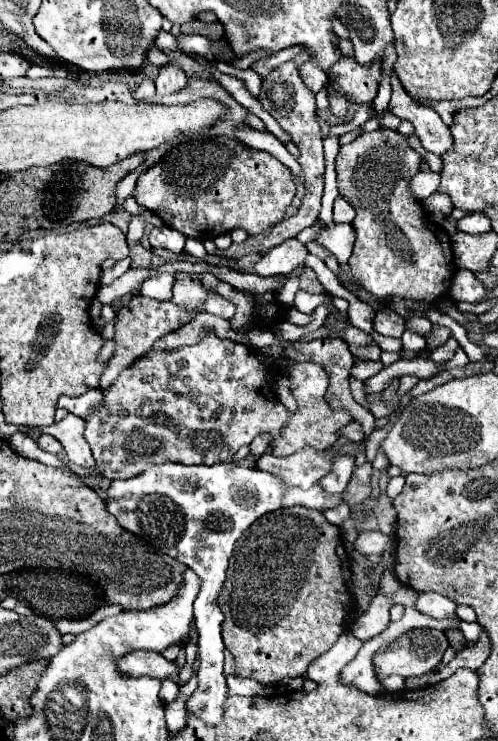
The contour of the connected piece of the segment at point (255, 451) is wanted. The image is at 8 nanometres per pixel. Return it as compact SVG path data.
M258 434L254 440L252 440L252 444L250 444L250 454L254 456L254 458L258 458L258 456L262 456L266 450L268 450L268 442L270 442L270 434Z

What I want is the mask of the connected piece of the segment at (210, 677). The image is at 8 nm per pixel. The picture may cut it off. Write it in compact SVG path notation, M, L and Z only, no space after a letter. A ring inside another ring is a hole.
M164 462L158 466L148 466L142 474L128 480L114 480L108 488L108 512L116 516L118 524L124 530L130 530L136 536L144 536L144 540L150 542L156 550L164 550L164 554L186 564L202 578L202 588L194 602L194 622L200 634L198 688L186 700L186 710L188 714L202 718L206 724L222 722L222 704L226 702L228 690L222 672L224 614L216 600L226 580L228 558L232 554L234 542L254 520L258 520L266 512L296 504L324 512L342 504L342 494L340 498L336 498L336 502L332 502L332 498L324 498L324 490L320 490L318 484L312 486L312 490L290 488L288 492L286 486L280 486L280 482L272 478L272 474L256 468L238 466L234 462L220 462L212 466Z

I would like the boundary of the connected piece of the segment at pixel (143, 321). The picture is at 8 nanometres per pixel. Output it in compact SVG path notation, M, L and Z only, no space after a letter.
M134 296L120 312L116 318L116 332L114 332L114 342L116 342L116 350L106 366L106 372L102 374L100 380L100 390L106 390L116 378L118 374L128 368L130 364L134 364L140 356L144 356L148 352L148 348L162 336L178 330L180 326L184 326L188 320L192 320L192 312L180 310L176 304L172 302L158 302L152 298L144 298L144 296Z

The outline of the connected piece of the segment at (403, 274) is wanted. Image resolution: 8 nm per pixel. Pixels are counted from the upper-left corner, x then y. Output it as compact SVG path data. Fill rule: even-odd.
M378 128L374 132L358 136L354 142L340 148L336 156L336 176L340 196L356 210L356 218L352 220L352 228L356 230L356 242L354 252L350 256L354 280L378 298L400 296L414 302L432 304L448 292L456 266L452 260L450 236L438 224L434 224L424 212L422 204L408 194L408 182L420 170L420 164L422 158L408 146L406 136L396 130Z

